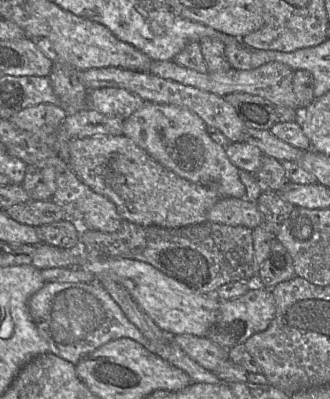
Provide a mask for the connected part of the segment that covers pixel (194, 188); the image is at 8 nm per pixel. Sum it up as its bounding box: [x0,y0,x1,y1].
[68,134,221,228]

